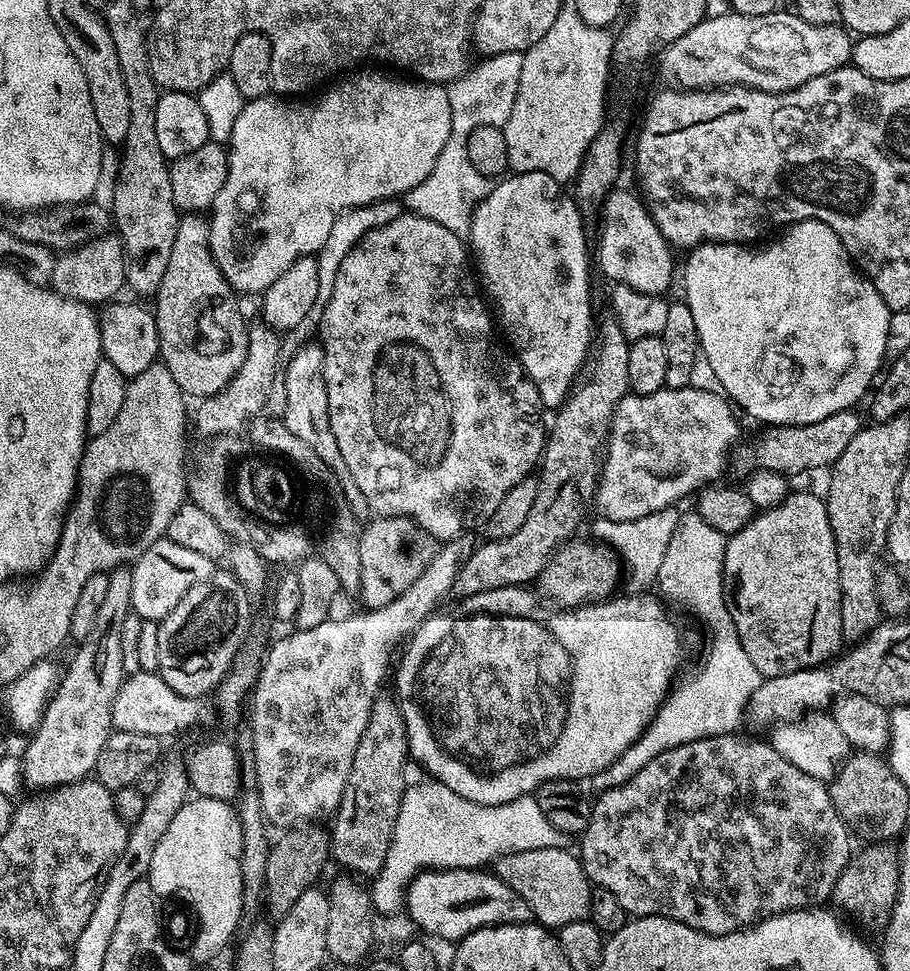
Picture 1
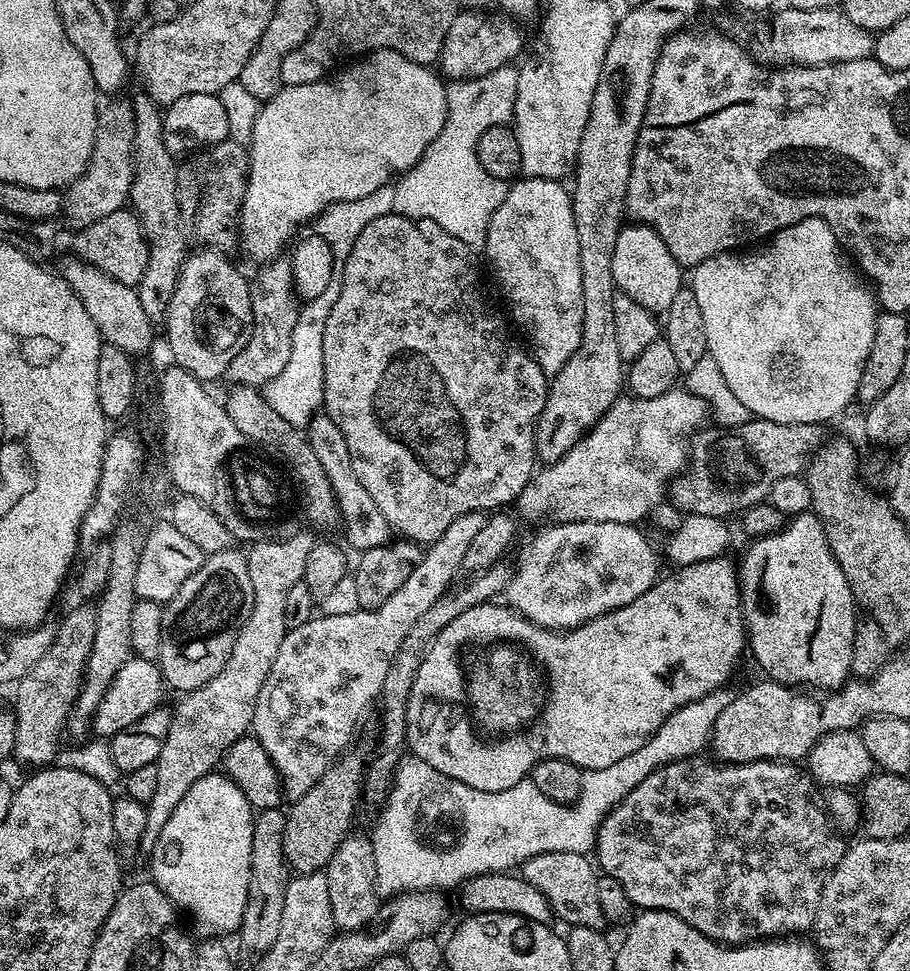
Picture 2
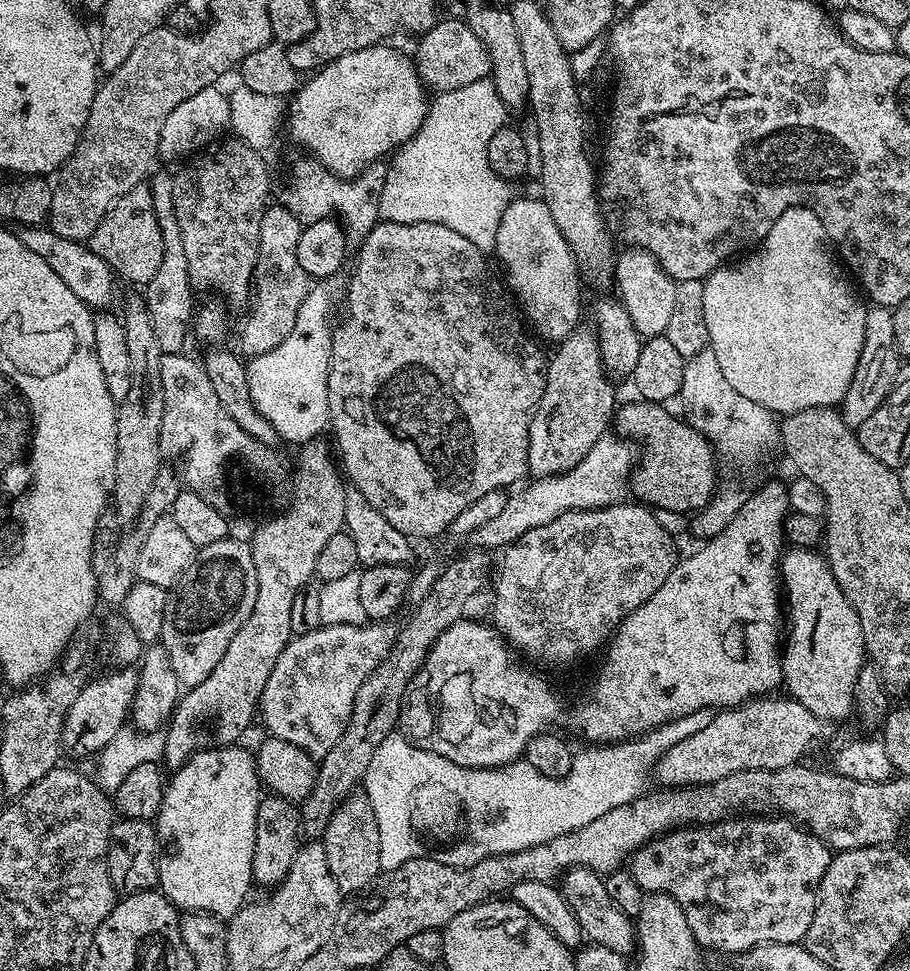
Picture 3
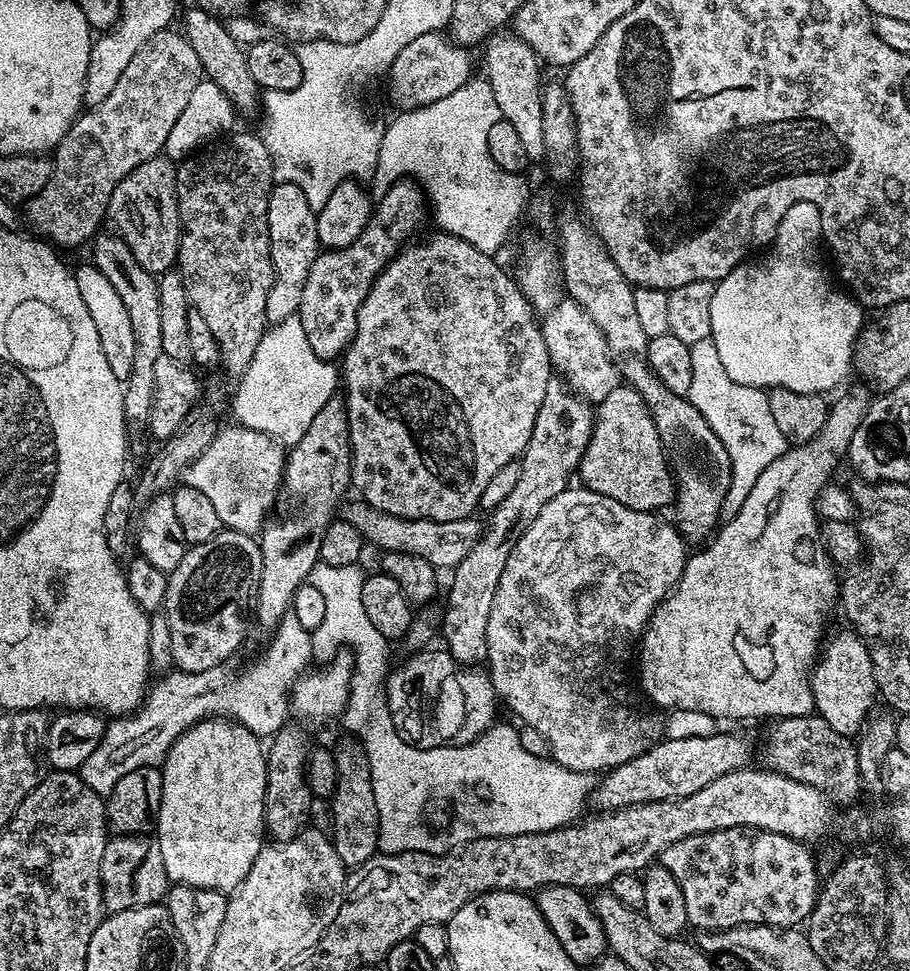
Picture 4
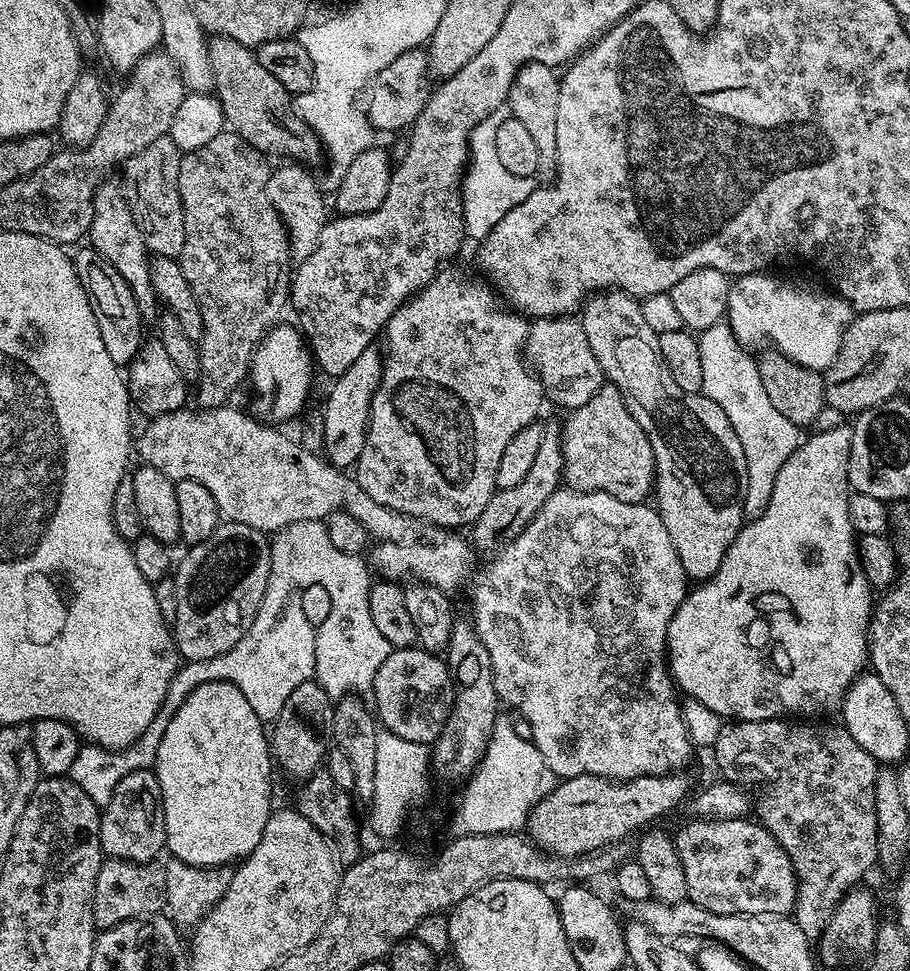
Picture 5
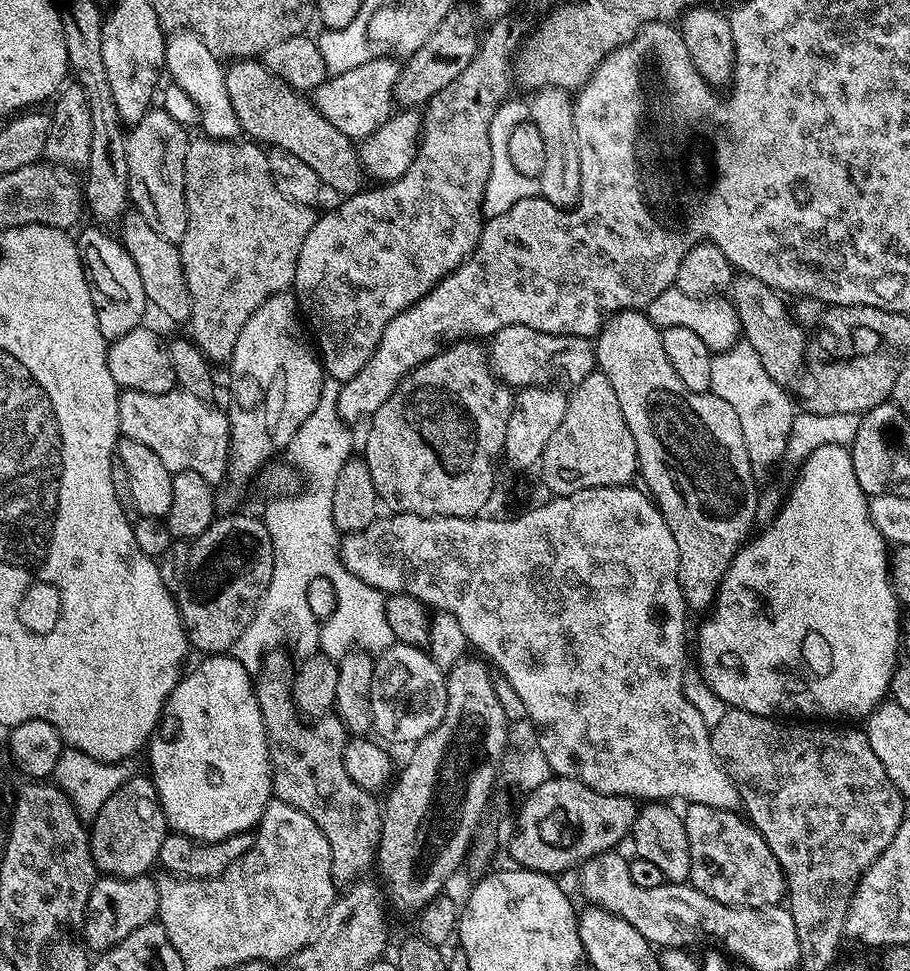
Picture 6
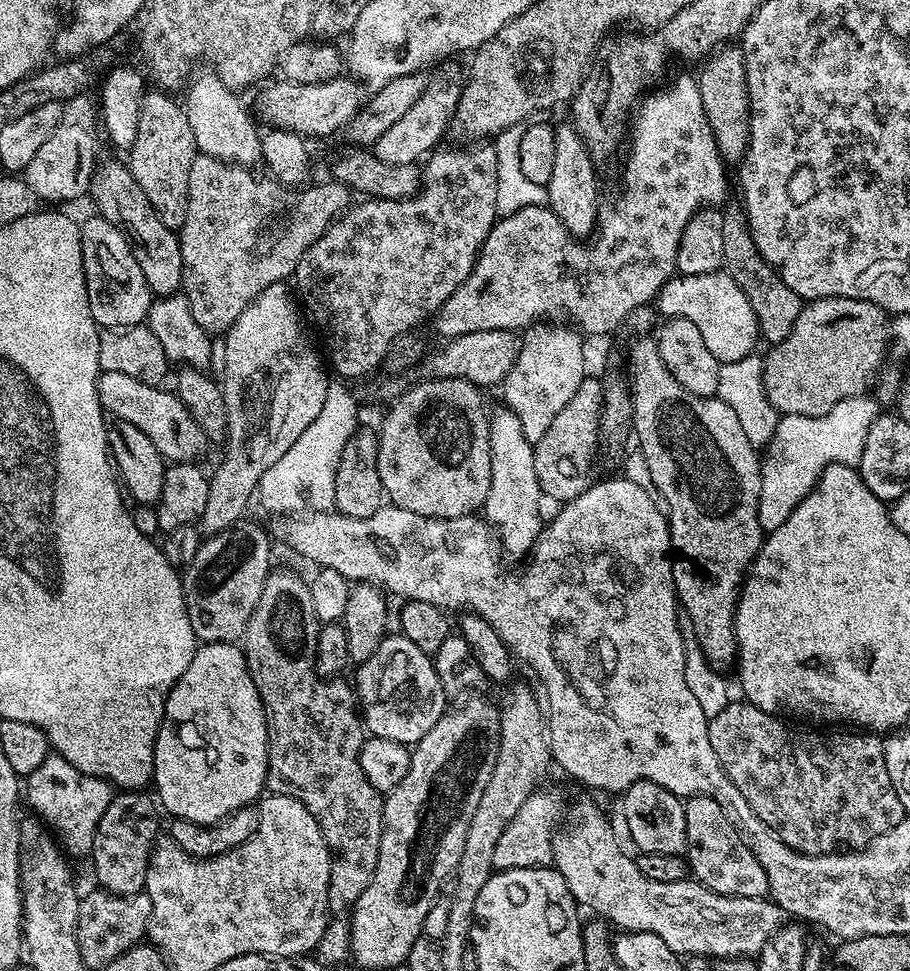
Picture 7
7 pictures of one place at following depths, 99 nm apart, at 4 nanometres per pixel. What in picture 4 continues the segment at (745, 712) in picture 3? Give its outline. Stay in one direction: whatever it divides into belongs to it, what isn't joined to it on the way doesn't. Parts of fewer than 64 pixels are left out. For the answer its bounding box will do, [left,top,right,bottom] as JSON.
[594,730,754,812]

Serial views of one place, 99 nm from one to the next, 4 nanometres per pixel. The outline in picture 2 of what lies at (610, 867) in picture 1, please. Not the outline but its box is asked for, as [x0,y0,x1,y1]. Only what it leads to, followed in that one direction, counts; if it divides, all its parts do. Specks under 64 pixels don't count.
[595,754,846,946]

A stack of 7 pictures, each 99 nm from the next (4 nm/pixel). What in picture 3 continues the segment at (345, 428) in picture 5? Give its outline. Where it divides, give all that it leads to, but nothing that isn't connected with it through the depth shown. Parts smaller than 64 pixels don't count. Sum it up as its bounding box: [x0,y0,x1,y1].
[162,438,346,770]

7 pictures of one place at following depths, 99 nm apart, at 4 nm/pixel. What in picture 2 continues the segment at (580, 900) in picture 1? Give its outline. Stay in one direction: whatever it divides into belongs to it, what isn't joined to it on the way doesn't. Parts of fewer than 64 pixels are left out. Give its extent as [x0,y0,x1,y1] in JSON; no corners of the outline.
[518,852,605,929]

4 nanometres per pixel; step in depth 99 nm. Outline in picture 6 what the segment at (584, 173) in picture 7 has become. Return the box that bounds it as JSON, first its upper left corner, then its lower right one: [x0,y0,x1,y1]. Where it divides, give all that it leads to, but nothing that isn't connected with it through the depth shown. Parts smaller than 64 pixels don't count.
[527,88,580,208]

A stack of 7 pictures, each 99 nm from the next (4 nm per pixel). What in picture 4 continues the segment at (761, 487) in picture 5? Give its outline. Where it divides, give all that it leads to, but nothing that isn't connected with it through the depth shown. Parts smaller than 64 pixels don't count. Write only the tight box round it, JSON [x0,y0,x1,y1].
[686,338,790,521]

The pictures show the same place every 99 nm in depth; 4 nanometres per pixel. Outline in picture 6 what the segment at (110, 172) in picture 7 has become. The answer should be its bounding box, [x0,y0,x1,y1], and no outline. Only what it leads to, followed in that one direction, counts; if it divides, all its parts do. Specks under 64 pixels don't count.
[118,210,192,321]

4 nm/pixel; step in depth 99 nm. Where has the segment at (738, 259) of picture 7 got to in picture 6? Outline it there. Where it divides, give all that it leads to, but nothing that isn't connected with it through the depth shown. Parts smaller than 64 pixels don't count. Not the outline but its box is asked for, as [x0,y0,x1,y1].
[730,274,806,385]

